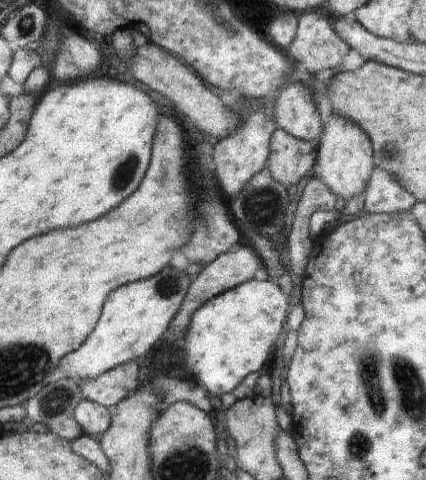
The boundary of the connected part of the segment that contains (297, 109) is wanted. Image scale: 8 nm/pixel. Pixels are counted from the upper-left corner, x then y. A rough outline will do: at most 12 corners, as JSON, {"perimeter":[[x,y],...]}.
{"perimeter":[[302,81],[274,94],[274,120],[319,142],[324,123]]}

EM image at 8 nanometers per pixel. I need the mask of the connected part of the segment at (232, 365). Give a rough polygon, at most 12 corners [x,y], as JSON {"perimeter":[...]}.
{"perimeter":[[271,280],[194,314],[190,378],[211,395],[260,370],[288,314]]}

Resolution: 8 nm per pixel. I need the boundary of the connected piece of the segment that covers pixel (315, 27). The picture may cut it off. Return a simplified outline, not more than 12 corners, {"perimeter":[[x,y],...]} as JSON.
{"perimeter":[[301,13],[287,49],[308,75],[338,66],[351,48],[328,13]]}

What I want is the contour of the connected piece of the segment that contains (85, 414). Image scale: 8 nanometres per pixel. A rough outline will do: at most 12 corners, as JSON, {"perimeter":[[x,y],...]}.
{"perimeter":[[85,398],[77,419],[89,435],[100,437],[113,424],[107,406]]}

